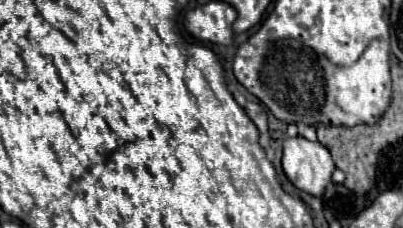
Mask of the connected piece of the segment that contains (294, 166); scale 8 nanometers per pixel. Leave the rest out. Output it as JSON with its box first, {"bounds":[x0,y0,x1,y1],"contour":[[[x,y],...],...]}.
{"bounds":[282,136,336,196],"contour":[[[294,136],[284,140],[282,168],[296,188],[312,196],[322,196],[336,166],[324,144]]]}

